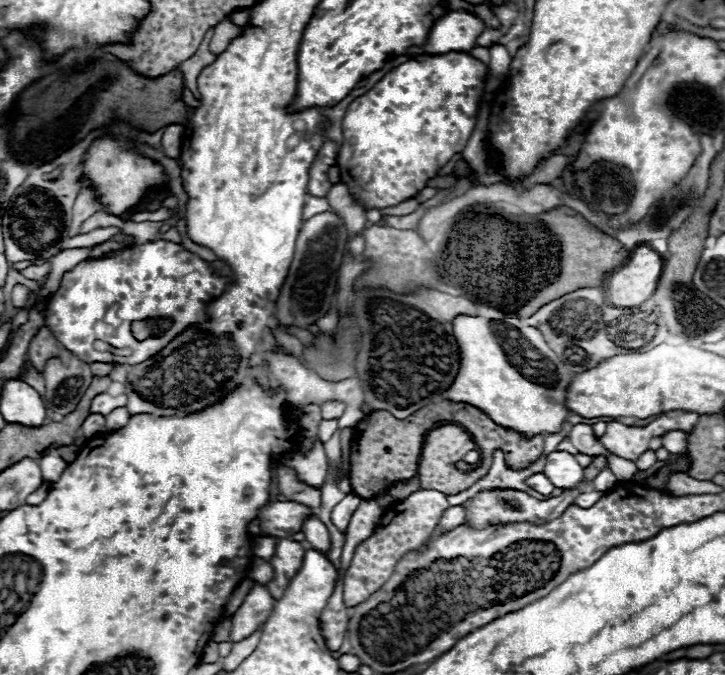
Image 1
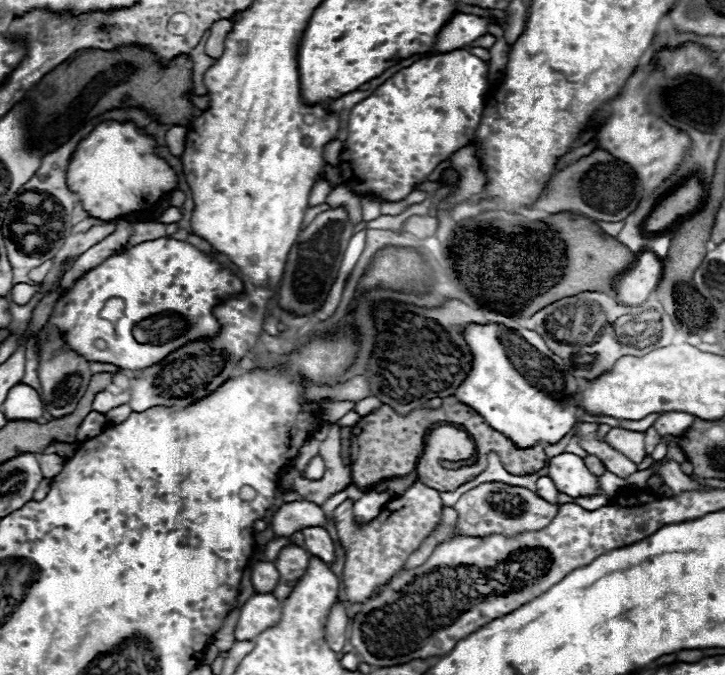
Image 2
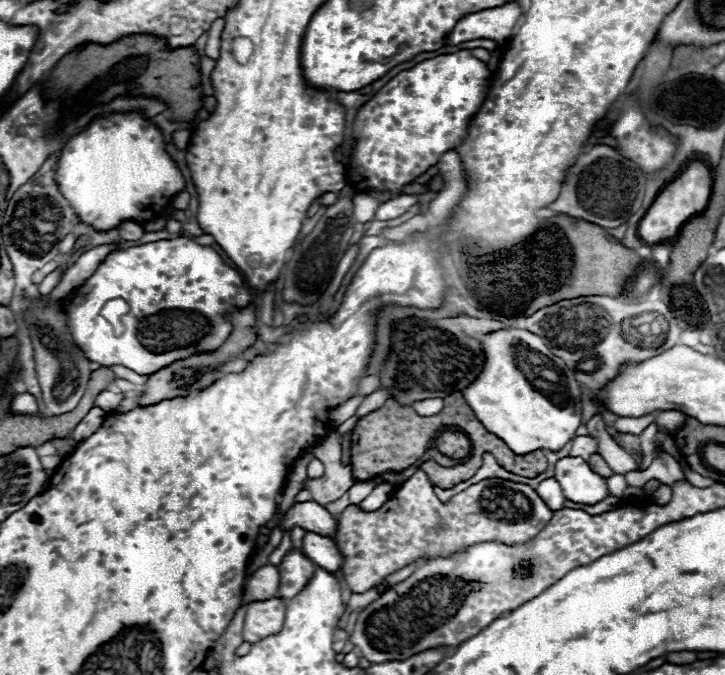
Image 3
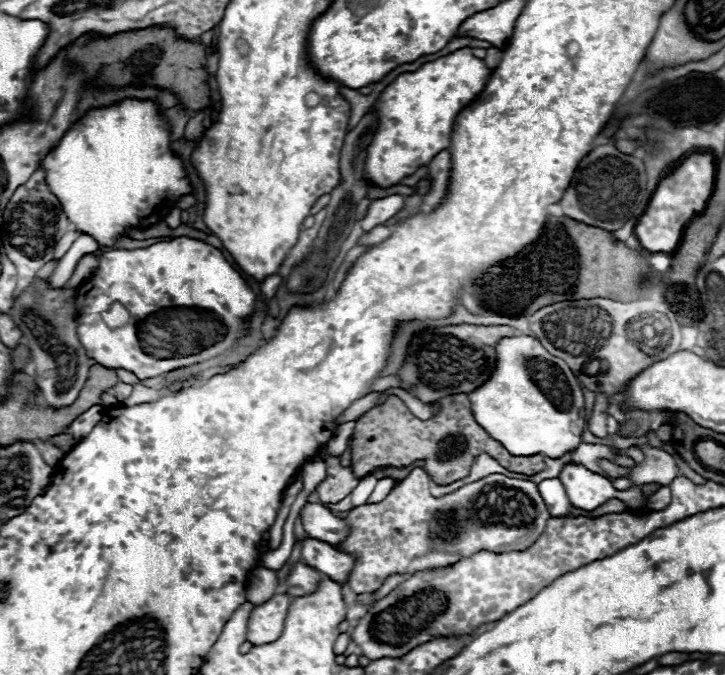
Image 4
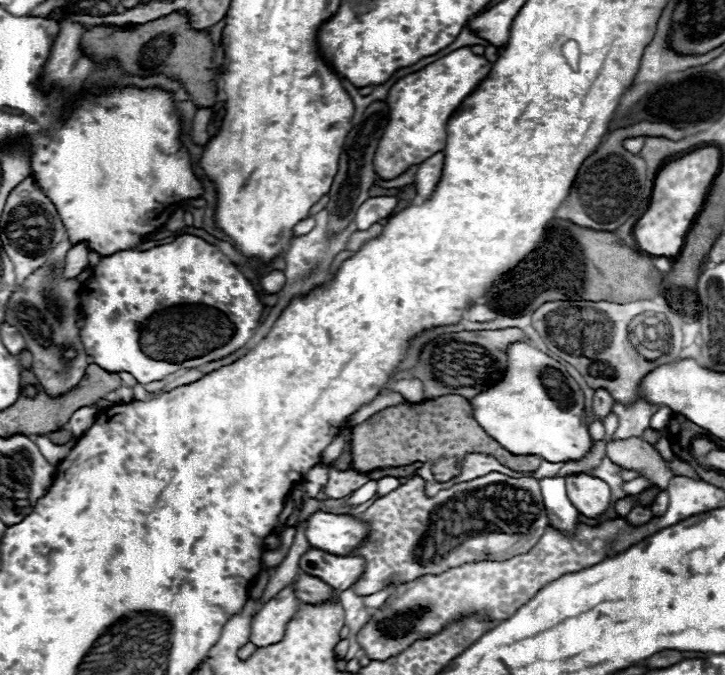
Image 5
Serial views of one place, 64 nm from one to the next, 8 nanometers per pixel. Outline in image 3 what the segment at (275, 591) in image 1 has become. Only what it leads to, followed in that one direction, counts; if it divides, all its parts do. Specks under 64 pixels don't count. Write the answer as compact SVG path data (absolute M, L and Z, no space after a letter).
M294 550L294 552L284 556L282 564L278 566L278 572L280 572L278 596L280 598L292 598L302 588L308 586L310 578L316 572L316 566L310 560L306 560L306 556L302 552Z

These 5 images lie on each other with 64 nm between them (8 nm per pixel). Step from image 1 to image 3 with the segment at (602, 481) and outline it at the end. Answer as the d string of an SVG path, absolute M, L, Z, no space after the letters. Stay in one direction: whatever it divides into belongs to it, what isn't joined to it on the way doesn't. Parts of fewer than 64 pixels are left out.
M614 474L614 476L606 478L606 480L608 480L608 488L610 488L610 492L612 492L614 496L620 496L620 494L624 492L624 488L628 486L622 474Z

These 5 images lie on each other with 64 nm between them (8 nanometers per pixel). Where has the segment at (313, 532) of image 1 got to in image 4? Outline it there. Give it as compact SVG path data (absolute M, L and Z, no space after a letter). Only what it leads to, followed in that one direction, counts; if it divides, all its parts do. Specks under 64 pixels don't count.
M306 538L302 546L302 562L318 570L320 574L328 576L330 580L338 584L346 584L356 560L336 548L330 548L330 544L322 544L320 540Z

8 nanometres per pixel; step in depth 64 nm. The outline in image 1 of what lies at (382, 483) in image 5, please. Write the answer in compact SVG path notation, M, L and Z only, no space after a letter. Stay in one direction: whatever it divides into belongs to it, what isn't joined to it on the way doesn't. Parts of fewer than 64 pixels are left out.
M370 498L370 500L360 500L360 506L356 508L352 520L350 520L350 526L348 526L348 534L346 534L346 544L344 544L344 552L342 552L342 572L340 572L340 580L338 580L338 588L342 588L342 574L344 570L348 568L350 560L352 560L352 554L354 554L354 548L370 536L370 532L374 530L374 526L378 524L382 516L382 508L378 504L376 498Z

